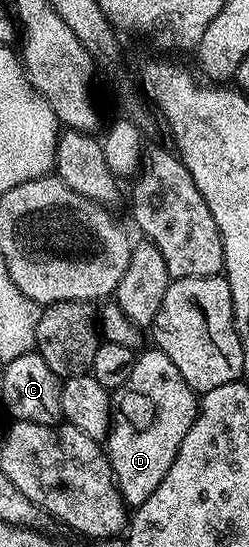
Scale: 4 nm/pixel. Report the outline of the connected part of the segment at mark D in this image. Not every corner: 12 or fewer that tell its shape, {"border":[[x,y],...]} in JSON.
{"border":[[158,348],[111,394],[111,474],[131,508],[165,480],[199,410]]}

